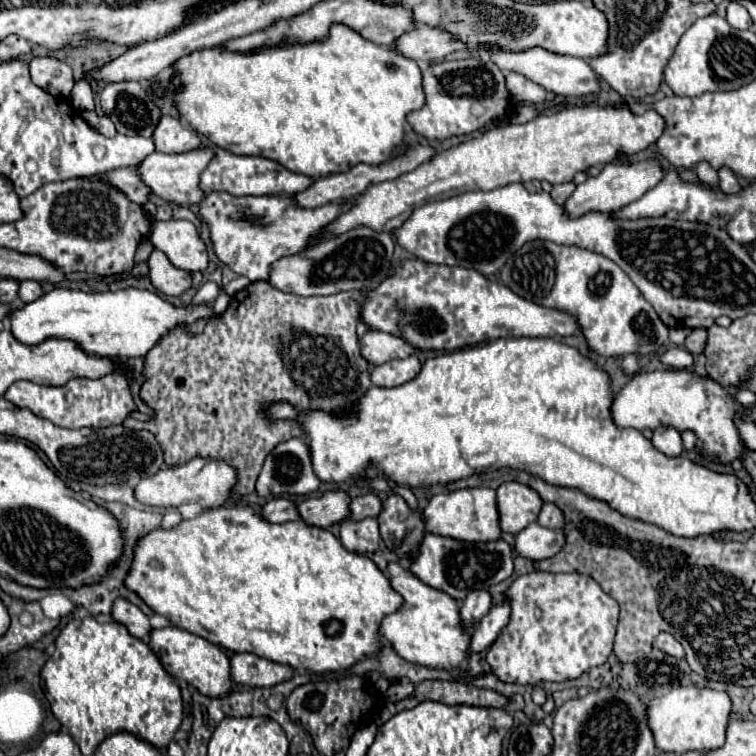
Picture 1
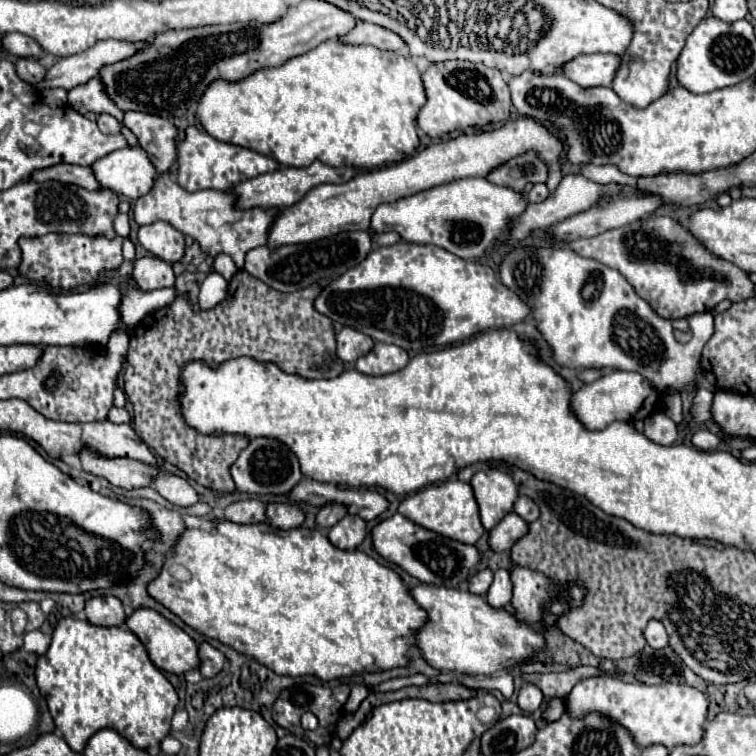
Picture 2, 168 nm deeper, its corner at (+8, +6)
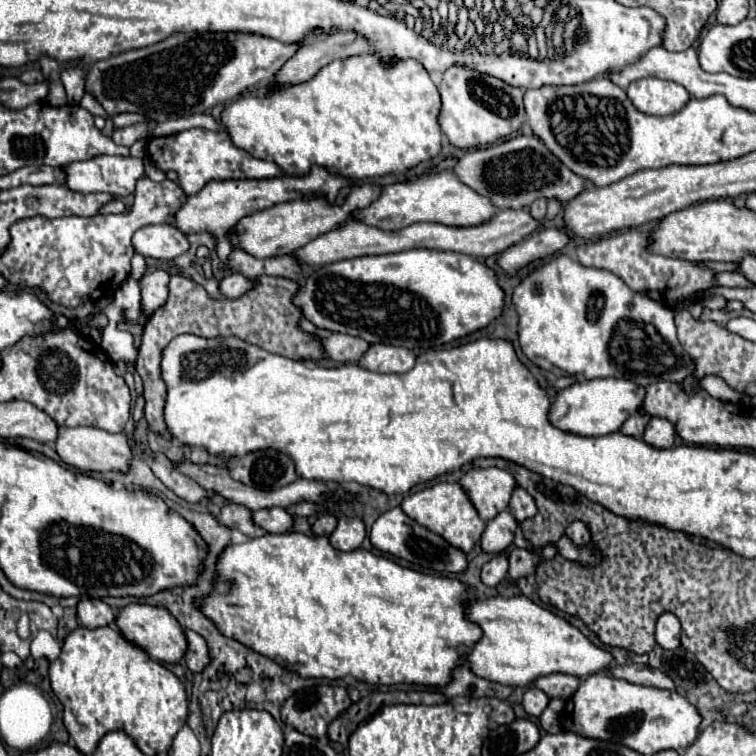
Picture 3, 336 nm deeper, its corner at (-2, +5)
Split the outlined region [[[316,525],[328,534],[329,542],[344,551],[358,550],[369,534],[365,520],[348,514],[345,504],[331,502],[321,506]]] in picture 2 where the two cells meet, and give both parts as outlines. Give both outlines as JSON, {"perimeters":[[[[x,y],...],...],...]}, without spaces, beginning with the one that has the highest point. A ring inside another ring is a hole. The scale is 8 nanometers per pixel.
{"perimeters":[[[[331,502],[321,506],[319,509],[319,512],[316,514],[316,525],[320,531],[326,532],[331,530],[331,527],[335,526],[342,517],[347,515],[348,508],[346,508],[345,504]]],[[[358,515],[342,517],[331,530],[326,531],[329,542],[344,551],[358,550],[359,545],[369,534],[365,520]]]]}

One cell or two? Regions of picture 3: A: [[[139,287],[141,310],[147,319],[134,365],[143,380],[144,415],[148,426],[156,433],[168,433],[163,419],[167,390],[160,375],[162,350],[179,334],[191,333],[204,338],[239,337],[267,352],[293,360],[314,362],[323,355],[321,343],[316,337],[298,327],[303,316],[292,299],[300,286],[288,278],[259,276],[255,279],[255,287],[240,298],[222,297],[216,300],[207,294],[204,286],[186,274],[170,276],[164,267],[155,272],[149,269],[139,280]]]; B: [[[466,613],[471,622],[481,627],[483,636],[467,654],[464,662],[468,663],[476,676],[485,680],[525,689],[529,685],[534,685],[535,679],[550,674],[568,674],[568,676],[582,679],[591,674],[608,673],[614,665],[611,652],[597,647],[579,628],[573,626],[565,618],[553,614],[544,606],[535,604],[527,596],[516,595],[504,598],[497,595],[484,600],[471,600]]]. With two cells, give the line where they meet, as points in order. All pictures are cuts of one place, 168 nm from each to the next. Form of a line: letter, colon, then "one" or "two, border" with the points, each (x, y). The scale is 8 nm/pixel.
A: two, border (170, 276), (166, 299), (147, 318)
B: one

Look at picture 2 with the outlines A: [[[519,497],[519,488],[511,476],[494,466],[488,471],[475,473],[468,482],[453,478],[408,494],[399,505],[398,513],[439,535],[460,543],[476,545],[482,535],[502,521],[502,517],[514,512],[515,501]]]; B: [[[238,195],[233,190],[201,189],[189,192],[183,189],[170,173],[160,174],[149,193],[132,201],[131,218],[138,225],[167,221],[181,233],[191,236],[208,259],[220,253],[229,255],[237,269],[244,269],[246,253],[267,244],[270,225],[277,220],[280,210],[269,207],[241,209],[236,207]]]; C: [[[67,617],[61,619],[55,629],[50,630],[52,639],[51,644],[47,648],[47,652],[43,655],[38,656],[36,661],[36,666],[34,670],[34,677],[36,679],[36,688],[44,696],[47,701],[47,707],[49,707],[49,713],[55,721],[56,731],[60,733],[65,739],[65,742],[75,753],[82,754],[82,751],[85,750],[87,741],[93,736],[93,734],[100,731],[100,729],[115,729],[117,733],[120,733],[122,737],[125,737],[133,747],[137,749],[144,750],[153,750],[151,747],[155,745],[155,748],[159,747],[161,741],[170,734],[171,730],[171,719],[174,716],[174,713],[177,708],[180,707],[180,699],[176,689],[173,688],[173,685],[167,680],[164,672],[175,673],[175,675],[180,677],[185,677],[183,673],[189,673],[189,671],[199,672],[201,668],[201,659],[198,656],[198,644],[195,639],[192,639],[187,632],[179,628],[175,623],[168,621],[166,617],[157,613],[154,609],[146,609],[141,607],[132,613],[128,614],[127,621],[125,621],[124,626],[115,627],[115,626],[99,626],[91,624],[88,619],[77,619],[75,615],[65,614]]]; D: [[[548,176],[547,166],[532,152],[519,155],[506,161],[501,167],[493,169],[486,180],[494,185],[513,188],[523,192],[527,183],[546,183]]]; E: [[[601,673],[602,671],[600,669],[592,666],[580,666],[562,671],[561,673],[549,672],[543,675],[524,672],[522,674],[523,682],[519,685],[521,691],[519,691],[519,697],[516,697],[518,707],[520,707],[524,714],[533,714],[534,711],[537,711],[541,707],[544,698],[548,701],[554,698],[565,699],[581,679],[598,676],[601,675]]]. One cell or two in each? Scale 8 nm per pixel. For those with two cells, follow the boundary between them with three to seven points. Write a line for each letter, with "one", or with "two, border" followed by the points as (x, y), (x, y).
A: two, border (468, 481), (478, 506), (480, 522), (487, 532)
B: one
C: two, border (124, 626), (138, 638), (148, 657), (163, 672)
D: one
E: two, border (523, 682), (532, 682), (544, 697)

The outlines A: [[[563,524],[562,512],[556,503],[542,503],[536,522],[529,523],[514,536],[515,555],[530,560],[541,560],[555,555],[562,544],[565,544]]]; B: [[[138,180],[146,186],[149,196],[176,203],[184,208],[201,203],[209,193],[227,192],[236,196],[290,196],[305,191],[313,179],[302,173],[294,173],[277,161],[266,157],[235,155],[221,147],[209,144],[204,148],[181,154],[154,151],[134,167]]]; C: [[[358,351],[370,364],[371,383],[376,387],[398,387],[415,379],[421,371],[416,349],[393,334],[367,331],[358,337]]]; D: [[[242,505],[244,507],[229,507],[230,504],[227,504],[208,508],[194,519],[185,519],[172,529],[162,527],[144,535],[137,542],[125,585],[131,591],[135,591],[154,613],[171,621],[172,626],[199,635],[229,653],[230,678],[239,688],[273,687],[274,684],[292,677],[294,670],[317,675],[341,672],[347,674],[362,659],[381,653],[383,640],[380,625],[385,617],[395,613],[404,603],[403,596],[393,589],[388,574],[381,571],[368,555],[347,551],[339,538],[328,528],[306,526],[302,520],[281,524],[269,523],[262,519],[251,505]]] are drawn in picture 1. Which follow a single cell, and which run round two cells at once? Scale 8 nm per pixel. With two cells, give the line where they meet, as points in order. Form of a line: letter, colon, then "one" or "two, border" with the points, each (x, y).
A: two, border (535, 522), (548, 528), (561, 530)
B: two, border (212, 145), (213, 156), (198, 176), (198, 187), (205, 196)
C: two, border (416, 353), (411, 353), (401, 358), (393, 358), (371, 367)
D: two, border (229, 654), (233, 652), (252, 652), (274, 662), (286, 664), (293, 670)

